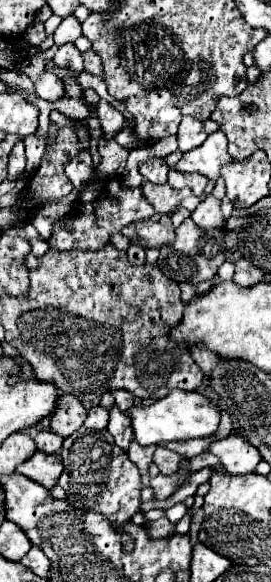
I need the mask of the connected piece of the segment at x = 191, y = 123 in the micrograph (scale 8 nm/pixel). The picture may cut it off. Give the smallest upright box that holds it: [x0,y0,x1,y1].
[178,116,208,152]

